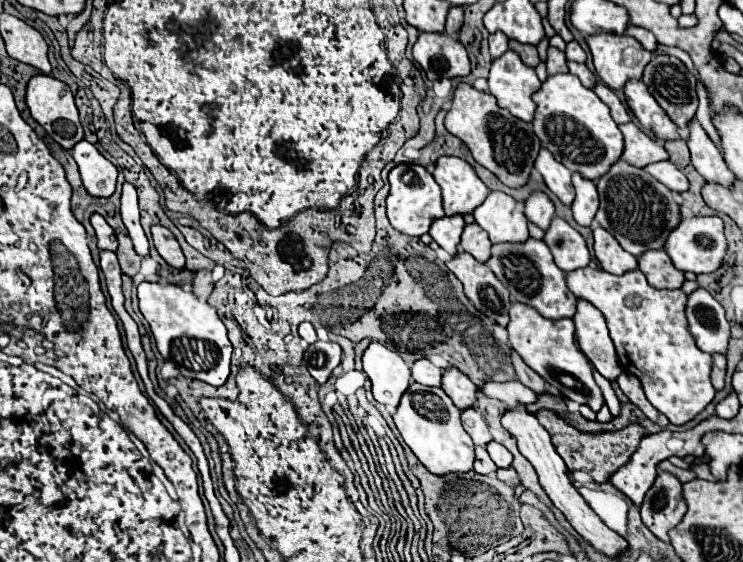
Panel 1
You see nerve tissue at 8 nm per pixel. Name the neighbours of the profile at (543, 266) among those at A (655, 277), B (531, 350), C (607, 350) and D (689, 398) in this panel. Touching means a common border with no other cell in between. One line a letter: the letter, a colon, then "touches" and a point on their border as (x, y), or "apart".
A: apart
B: touches (539, 312)
C: touches (576, 309)
D: touches (569, 288)

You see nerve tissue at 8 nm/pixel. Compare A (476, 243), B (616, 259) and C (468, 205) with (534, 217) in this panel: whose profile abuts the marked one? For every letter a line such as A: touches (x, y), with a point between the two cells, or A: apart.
A: apart
B: apart
C: apart

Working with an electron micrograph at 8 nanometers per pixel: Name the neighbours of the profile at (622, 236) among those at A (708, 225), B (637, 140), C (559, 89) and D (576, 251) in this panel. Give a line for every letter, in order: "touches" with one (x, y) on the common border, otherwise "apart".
A: touches (671, 231)
B: touches (631, 164)
C: touches (608, 170)
D: apart

